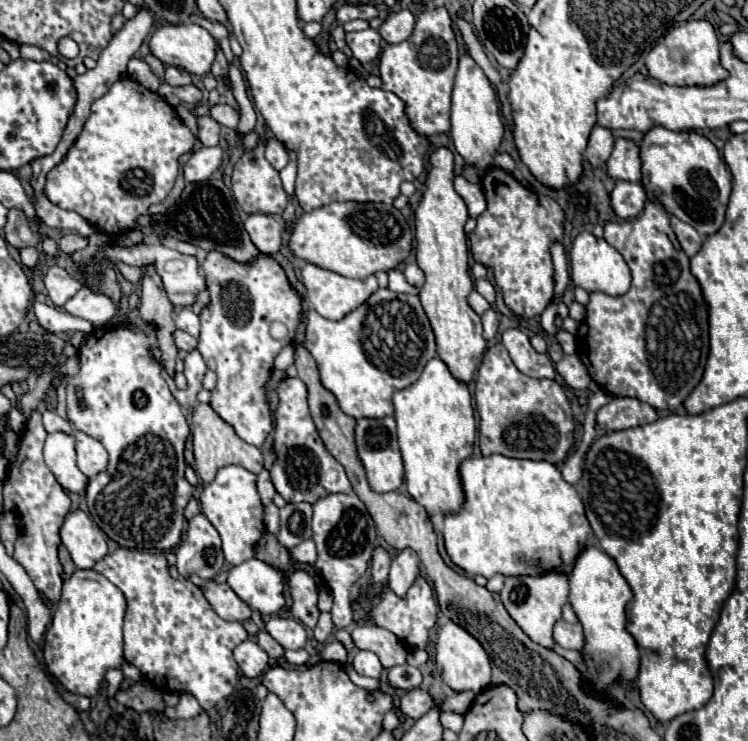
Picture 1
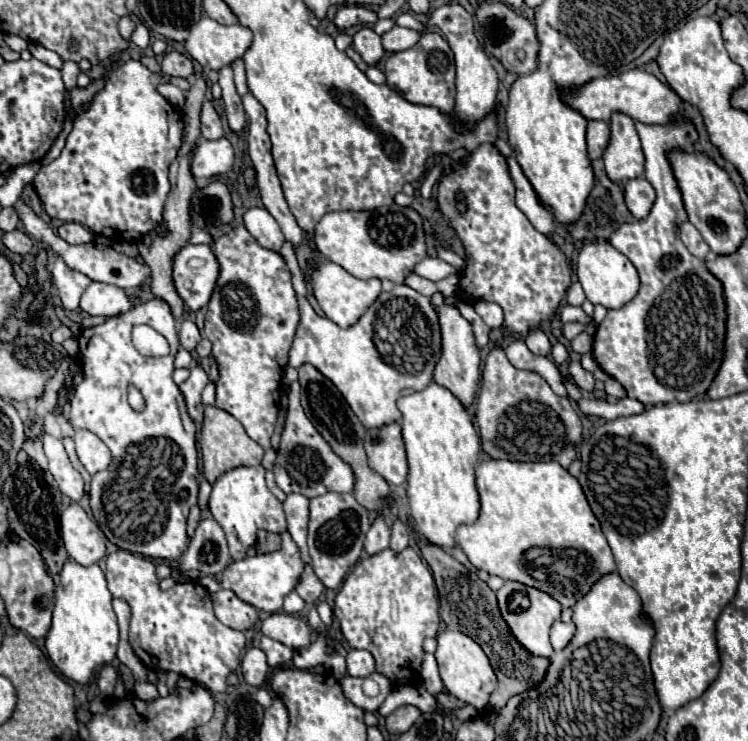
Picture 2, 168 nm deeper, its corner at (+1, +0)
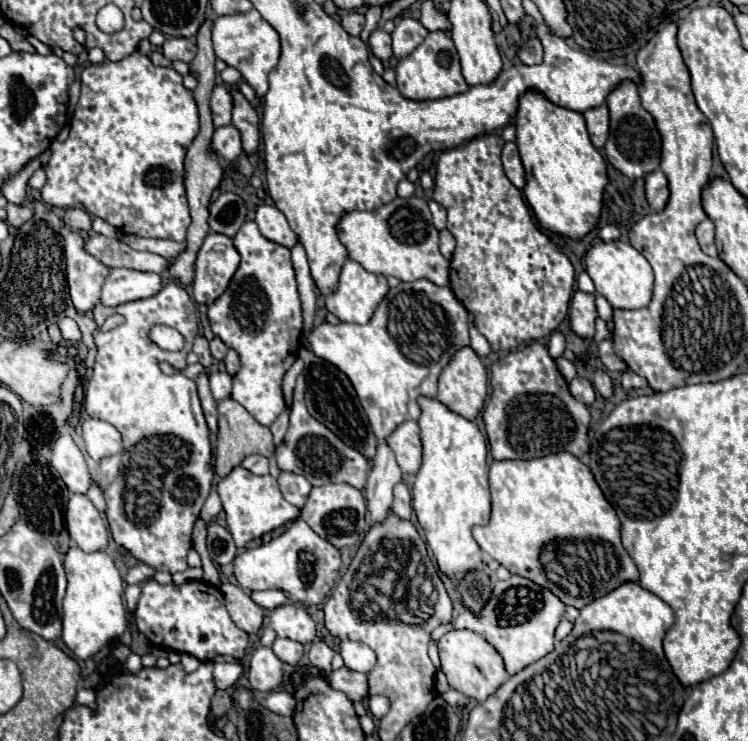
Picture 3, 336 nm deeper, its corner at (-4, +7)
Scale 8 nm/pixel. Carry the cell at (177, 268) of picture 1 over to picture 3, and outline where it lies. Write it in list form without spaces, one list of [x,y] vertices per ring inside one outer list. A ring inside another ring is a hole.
[[[220,233],[208,235],[196,257],[196,275],[192,281],[194,301],[212,305],[226,291],[238,265],[240,253],[232,239]]]

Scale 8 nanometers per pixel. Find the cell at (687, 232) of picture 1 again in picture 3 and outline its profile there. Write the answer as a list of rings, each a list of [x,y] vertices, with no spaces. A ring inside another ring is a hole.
[[[704,219],[698,227],[696,227],[696,237],[698,237],[698,243],[702,247],[702,251],[710,257],[718,257],[718,251],[716,251],[716,243],[714,243],[714,223],[710,219]]]

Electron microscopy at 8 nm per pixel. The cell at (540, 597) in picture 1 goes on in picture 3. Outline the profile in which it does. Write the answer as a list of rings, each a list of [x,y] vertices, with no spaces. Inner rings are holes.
[[[512,575],[506,581],[494,583],[492,595],[480,611],[480,619],[474,619],[474,611],[464,609],[454,619],[454,627],[482,635],[502,655],[508,675],[514,675],[554,649],[554,629],[560,623],[564,609],[564,603],[548,589],[530,579]]]

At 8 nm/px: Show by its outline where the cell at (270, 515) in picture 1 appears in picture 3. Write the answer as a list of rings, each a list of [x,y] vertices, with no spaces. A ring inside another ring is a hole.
[[[300,517],[276,539],[266,545],[246,549],[234,559],[234,575],[238,583],[248,591],[280,589],[286,597],[300,605],[318,605],[328,597],[328,591],[334,587],[338,571],[342,565],[340,549],[330,541],[316,535]]]

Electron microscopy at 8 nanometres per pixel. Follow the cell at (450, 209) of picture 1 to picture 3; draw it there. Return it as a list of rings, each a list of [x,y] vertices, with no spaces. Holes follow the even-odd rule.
[[[462,347],[444,367],[438,381],[438,401],[460,417],[474,421],[484,407],[488,375],[472,347]]]

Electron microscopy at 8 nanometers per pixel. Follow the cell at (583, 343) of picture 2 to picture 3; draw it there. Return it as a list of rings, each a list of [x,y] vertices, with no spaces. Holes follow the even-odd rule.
[[[576,291],[570,303],[570,329],[580,339],[592,339],[596,333],[594,321],[596,321],[596,307],[594,307],[594,295]]]

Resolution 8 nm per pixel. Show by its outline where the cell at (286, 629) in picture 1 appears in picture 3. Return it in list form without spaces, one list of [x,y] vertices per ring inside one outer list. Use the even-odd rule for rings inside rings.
[[[294,605],[276,607],[270,615],[270,623],[278,637],[286,637],[302,645],[308,645],[316,637],[316,623],[312,621],[304,607]]]

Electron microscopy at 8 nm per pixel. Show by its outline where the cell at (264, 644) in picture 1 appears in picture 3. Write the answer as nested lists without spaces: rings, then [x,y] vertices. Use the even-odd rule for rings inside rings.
[[[276,639],[272,649],[278,655],[278,659],[288,665],[298,665],[298,661],[304,655],[304,645],[298,641],[292,641],[292,639]]]

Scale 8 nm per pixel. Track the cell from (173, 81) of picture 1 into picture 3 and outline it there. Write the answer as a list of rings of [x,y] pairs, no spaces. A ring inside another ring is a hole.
[[[170,37],[162,45],[162,53],[170,61],[186,61],[186,63],[192,63],[192,59],[196,55],[196,43],[192,43],[190,39],[182,39],[182,37],[180,39]]]

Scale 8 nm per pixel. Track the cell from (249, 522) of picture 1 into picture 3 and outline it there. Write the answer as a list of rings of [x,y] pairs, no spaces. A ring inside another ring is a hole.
[[[234,467],[234,471],[228,477],[220,479],[218,495],[220,495],[224,511],[226,511],[228,531],[232,533],[238,549],[242,549],[248,541],[258,539],[264,533],[270,533],[272,529],[280,527],[286,521],[292,521],[300,515],[300,509],[282,497],[278,483],[272,475],[258,477],[258,475],[252,475],[250,471],[242,469],[242,467]]]

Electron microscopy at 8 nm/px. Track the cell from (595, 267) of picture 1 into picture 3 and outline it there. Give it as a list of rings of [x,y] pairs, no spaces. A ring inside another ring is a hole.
[[[626,241],[598,243],[586,255],[586,271],[596,285],[596,293],[604,295],[614,309],[642,309],[652,301],[654,273],[644,255]]]

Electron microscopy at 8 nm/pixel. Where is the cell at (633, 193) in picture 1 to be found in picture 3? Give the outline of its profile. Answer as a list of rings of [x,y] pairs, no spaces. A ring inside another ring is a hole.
[[[660,169],[650,173],[646,177],[646,199],[648,199],[650,207],[656,211],[662,211],[668,203],[668,197],[670,197],[670,189],[668,189],[666,175]]]

